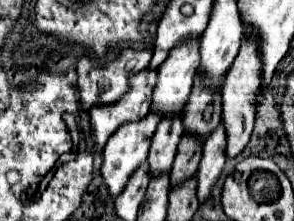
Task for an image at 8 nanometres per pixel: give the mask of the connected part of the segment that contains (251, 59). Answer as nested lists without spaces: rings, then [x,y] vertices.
[[[254,37],[242,39],[240,53],[226,73],[226,81],[222,85],[222,125],[226,129],[226,157],[234,159],[244,151],[250,141],[254,129],[254,115],[256,115],[256,93],[260,89],[260,61],[258,61],[258,45]]]

